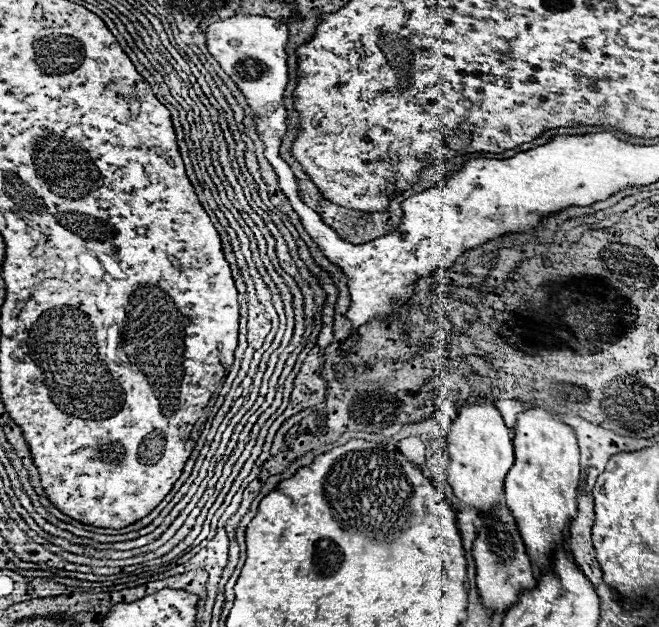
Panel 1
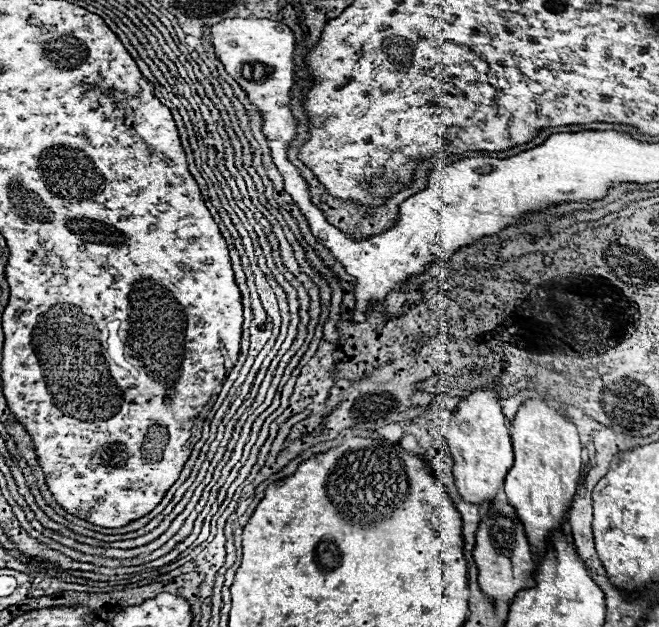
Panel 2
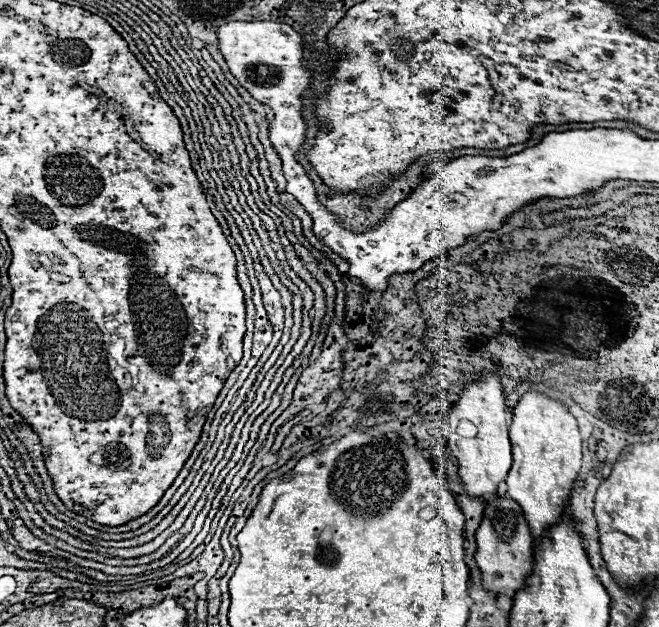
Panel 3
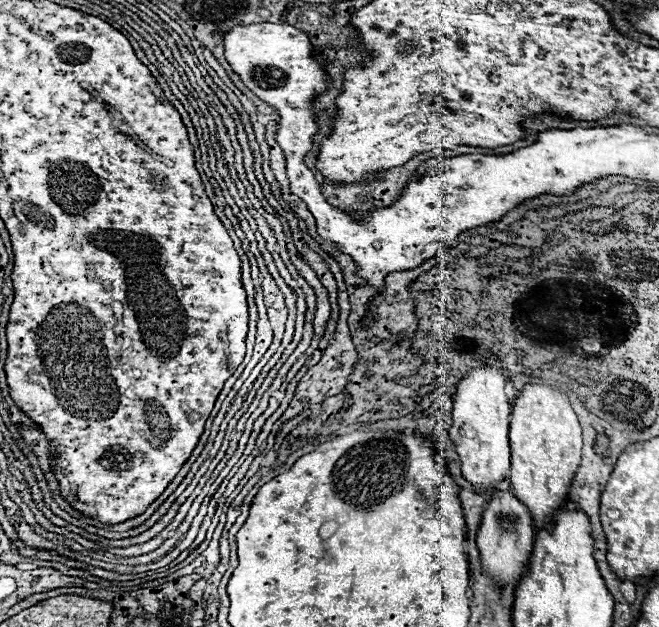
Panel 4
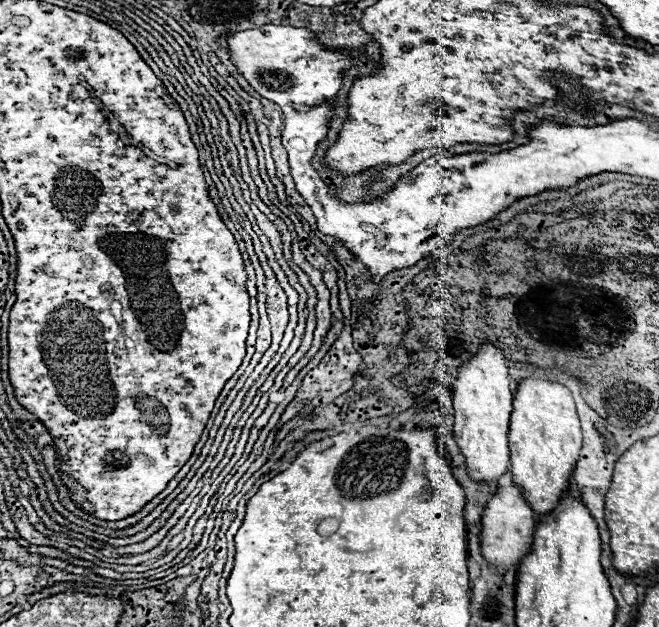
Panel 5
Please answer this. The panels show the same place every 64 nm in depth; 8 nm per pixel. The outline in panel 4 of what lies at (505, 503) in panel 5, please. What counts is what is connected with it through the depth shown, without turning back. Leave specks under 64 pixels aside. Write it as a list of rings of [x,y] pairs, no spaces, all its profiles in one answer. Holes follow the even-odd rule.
[[[496,492],[482,514],[482,524],[478,530],[478,550],[482,566],[500,584],[518,584],[526,574],[526,562],[534,546],[534,526],[528,508],[518,502],[512,492]]]

